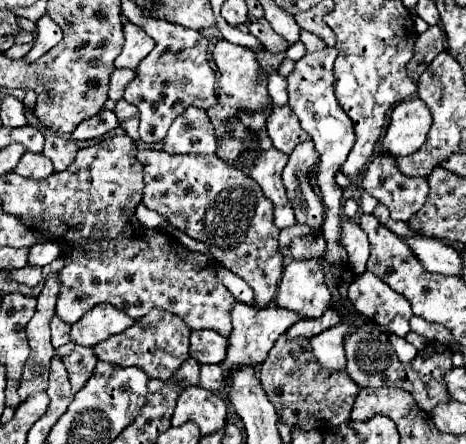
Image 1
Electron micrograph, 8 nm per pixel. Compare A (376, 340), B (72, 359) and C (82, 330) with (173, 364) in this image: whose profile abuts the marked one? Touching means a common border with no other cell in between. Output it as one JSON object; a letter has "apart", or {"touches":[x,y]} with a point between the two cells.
{"A":"apart","B":{"touches":[94,355]},"C":{"touches":[115,334]}}

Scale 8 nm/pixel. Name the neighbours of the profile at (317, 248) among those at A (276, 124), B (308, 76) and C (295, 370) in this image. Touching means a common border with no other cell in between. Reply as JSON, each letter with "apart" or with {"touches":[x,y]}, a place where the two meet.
{"A":"apart","B":{"touches":[325,245]},"C":"apart"}

